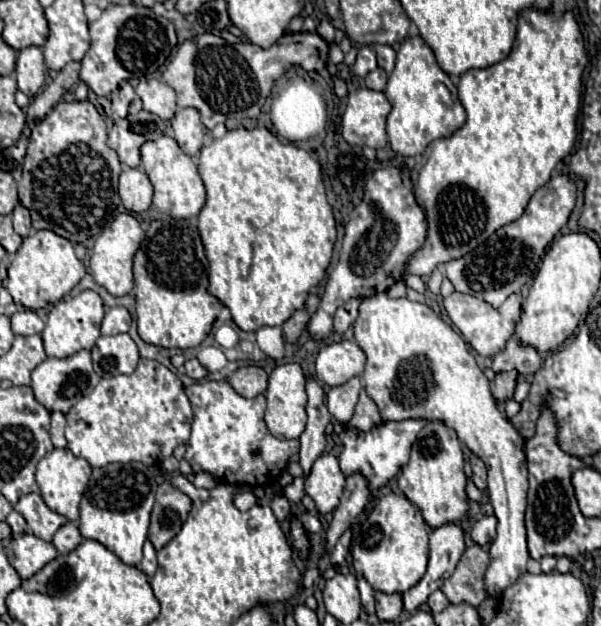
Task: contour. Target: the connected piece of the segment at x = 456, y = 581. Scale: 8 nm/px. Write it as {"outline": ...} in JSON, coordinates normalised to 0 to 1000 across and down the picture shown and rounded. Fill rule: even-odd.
{"outline":[[[785,871],[772,880],[759,912],[739,928],[732,944],[745,954],[749,963],[782,963],[795,970],[809,957],[805,915],[815,899],[815,887],[799,871]]]}

